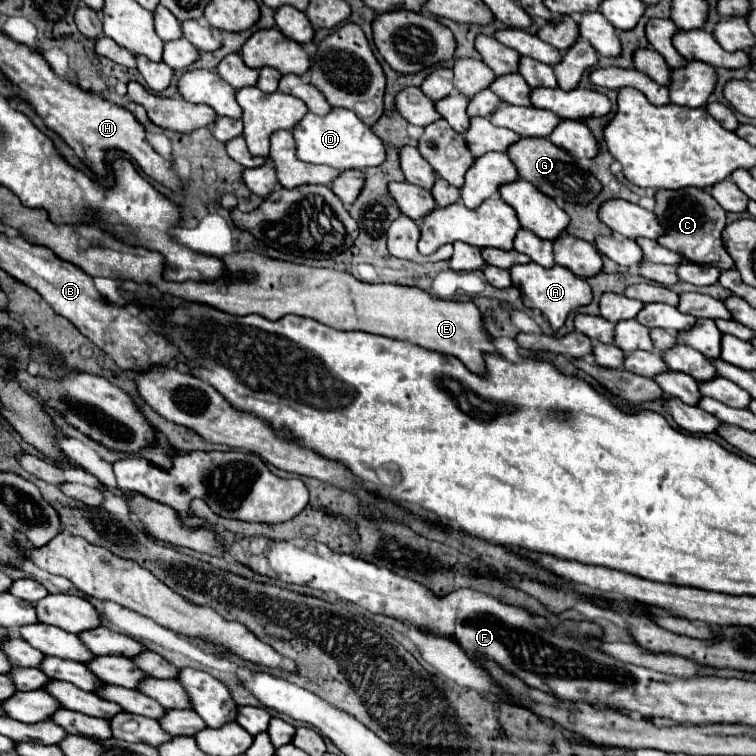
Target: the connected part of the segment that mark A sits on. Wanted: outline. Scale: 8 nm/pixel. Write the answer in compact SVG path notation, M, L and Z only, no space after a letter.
M538 263L514 265L514 267L510 267L510 277L512 277L512 285L516 289L520 289L524 305L532 307L532 309L540 309L548 317L554 331L564 325L568 313L574 307L586 305L592 299L592 291L590 291L590 285L586 283L586 279L574 275L570 269L560 267L560 265L554 265L550 269L540 267Z

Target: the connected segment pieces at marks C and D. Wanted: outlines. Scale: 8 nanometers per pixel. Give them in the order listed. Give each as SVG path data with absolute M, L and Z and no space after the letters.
M682 187L676 191L658 189L654 213L664 227L664 235L658 237L658 243L670 251L680 253L684 259L702 265L714 265L718 269L734 267L732 257L722 245L722 229L726 227L726 211L712 199L706 189Z
M334 107L326 115L314 115L306 113L292 129L294 141L296 141L296 157L308 163L322 163L330 165L338 171L346 169L366 169L380 165L386 157L386 149L382 141L370 131L368 125L364 125L354 111Z

